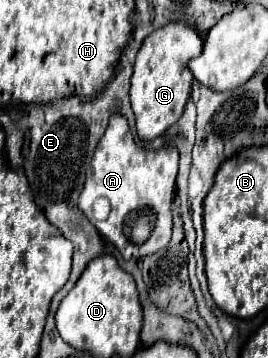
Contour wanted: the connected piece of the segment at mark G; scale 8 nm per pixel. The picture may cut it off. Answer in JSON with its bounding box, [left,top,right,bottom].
[131,22,203,140]

